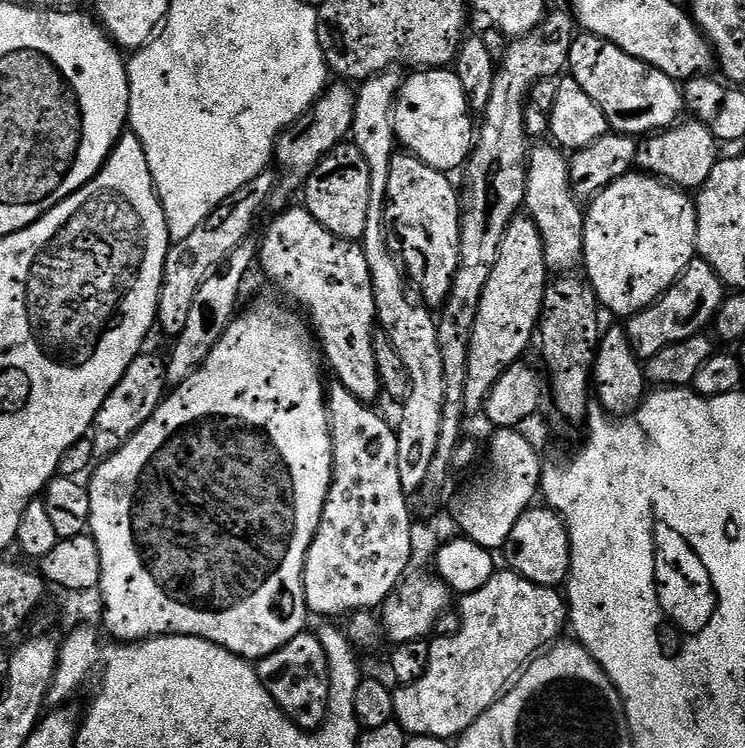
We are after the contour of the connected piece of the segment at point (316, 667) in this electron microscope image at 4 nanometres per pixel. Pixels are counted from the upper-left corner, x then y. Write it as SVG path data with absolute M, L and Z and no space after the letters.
M311 630L299 632L286 646L274 650L274 654L263 656L255 665L262 686L274 698L274 702L286 713L293 724L306 732L315 732L324 725L328 717L328 699L332 685L330 652Z

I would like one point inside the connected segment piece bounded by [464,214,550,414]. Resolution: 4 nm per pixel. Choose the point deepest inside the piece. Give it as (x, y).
(508, 317)

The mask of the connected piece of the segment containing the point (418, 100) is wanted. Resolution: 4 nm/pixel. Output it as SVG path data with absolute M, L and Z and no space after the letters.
M447 67L416 70L413 76L403 81L400 93L396 96L396 111L392 120L396 124L396 139L401 149L407 150L417 156L426 166L439 172L455 173L454 170L463 169L466 161L472 154L474 147L474 124L472 128L473 113L468 106L466 92L462 88L455 71Z

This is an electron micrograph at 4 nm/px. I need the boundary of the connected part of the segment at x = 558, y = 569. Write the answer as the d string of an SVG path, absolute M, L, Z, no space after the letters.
M533 506L514 522L514 530L510 530L510 538L504 543L502 555L508 559L507 567L535 584L547 588L563 585L568 579L572 551L568 528L564 519L547 506Z

